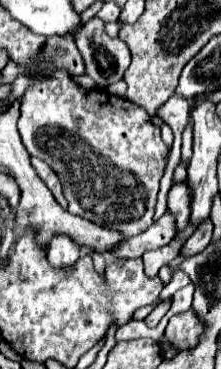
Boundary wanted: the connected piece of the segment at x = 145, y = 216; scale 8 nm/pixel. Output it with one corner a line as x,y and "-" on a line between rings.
51,70
49,74
49,80
35,82
23,94
19,134
29,156
45,160
57,172
71,214
113,228
125,236
137,236
153,224
155,198
165,168
165,154
169,152
159,136
161,130
149,122
149,116
141,106
129,104
129,100
111,100
103,90
87,92
77,86
65,70

